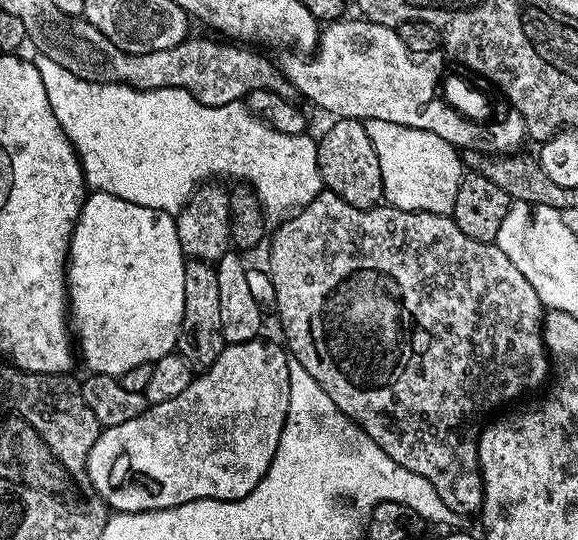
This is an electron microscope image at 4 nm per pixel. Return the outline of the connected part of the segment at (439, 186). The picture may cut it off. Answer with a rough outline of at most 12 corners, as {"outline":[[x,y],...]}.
{"outline":[[363,120],[384,199],[451,215],[462,155],[429,131]]}

